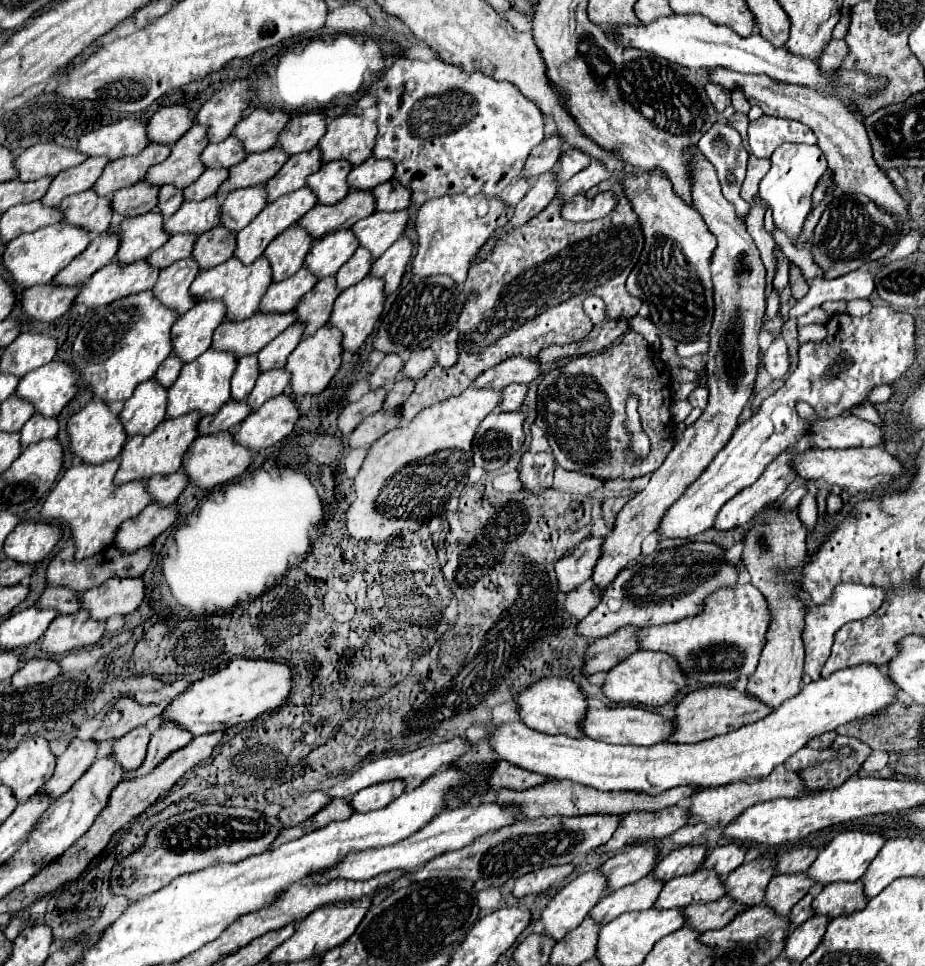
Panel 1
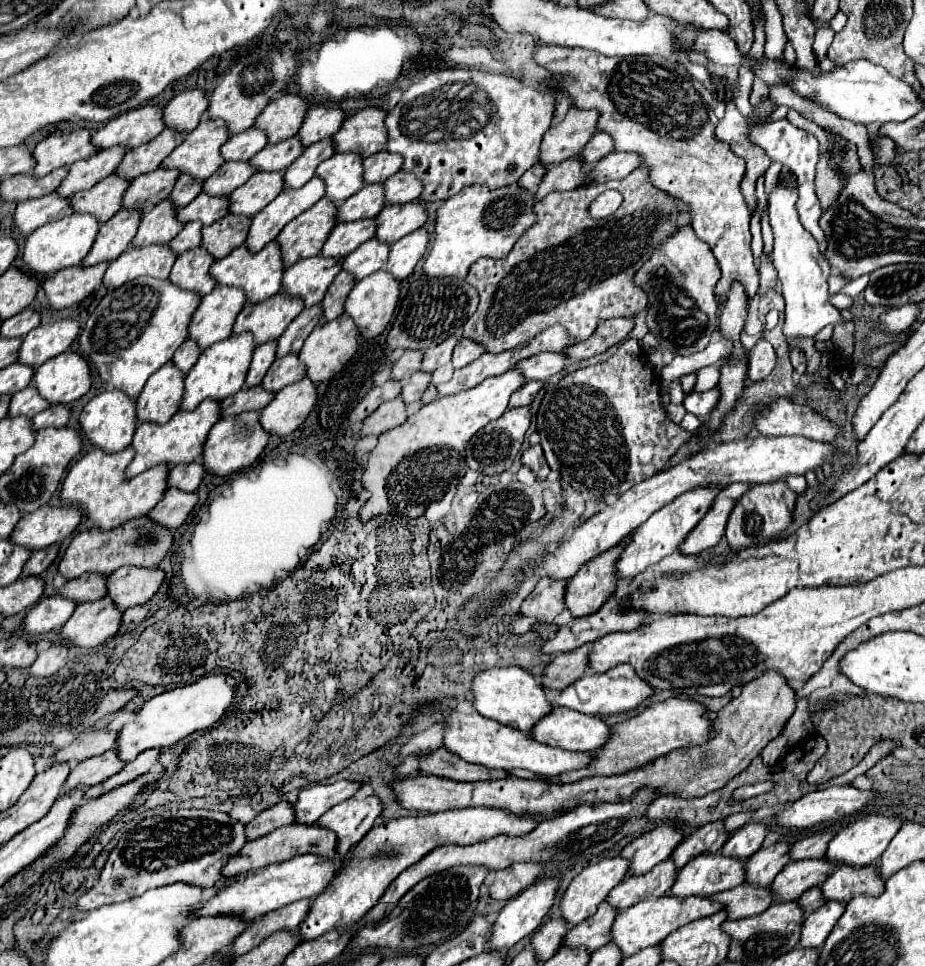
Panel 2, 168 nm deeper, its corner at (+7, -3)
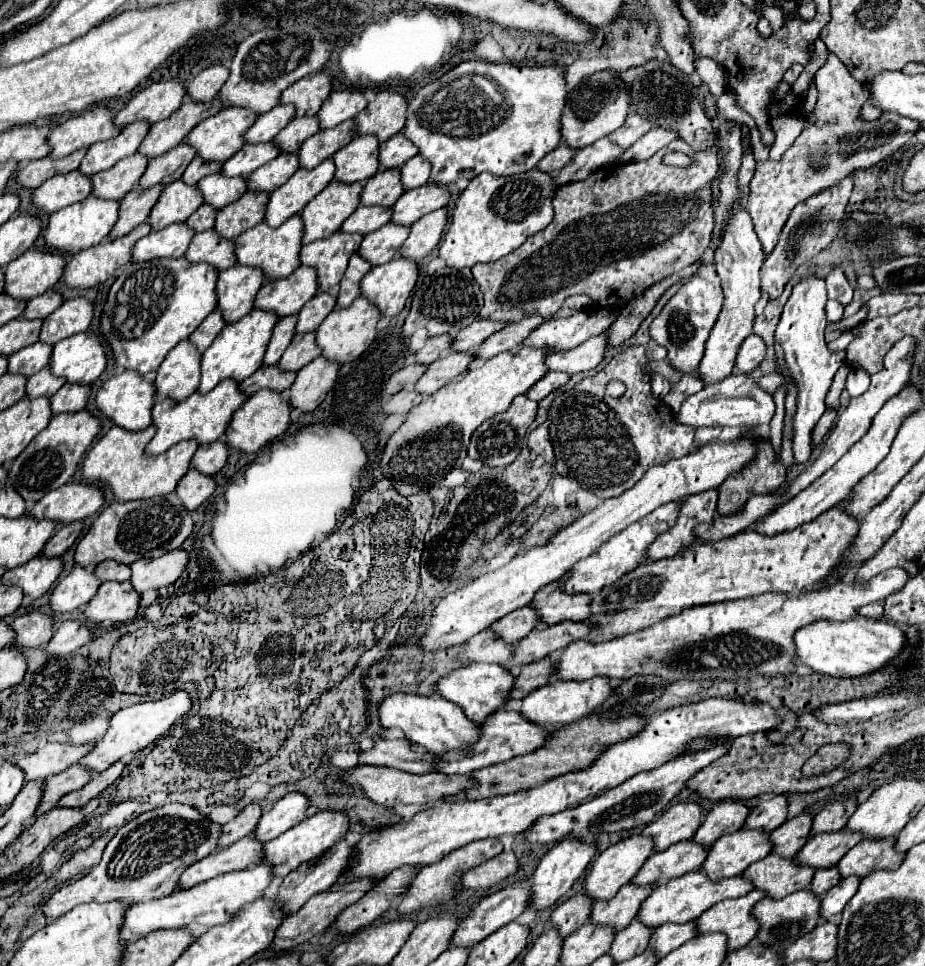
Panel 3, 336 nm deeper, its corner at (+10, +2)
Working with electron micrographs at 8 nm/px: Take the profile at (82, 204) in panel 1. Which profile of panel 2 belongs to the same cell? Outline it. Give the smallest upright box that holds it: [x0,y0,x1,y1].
[71,175,129,223]

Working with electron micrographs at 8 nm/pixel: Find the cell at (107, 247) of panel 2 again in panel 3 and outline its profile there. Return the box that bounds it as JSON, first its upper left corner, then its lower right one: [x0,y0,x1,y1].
[110,184,164,238]

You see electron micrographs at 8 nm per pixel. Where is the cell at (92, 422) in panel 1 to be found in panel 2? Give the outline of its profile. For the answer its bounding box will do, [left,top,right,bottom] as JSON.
[79,391,137,453]

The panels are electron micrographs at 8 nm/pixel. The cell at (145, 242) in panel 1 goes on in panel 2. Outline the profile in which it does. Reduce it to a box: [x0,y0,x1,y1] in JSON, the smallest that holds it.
[133,199,183,247]

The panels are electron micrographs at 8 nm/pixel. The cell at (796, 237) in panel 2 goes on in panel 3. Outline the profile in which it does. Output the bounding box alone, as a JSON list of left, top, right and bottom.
[776,278,846,464]

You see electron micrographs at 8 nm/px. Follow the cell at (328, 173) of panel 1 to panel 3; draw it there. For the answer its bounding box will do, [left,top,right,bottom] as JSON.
[332,136,380,184]

